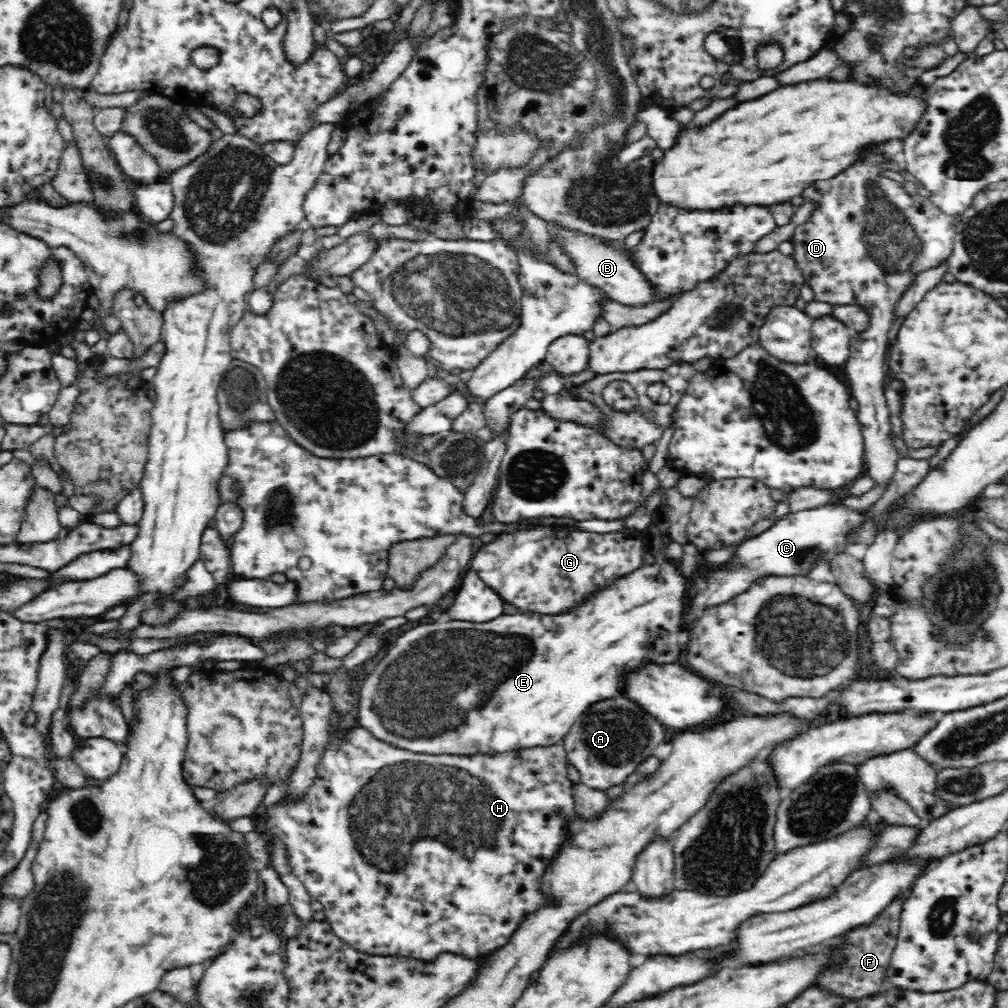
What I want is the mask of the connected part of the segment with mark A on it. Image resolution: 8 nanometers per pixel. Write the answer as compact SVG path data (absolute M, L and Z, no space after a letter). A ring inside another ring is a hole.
M626 698L600 700L586 708L562 740L569 763L580 772L581 783L606 790L623 784L625 778L656 748L662 740L663 725L654 716Z

